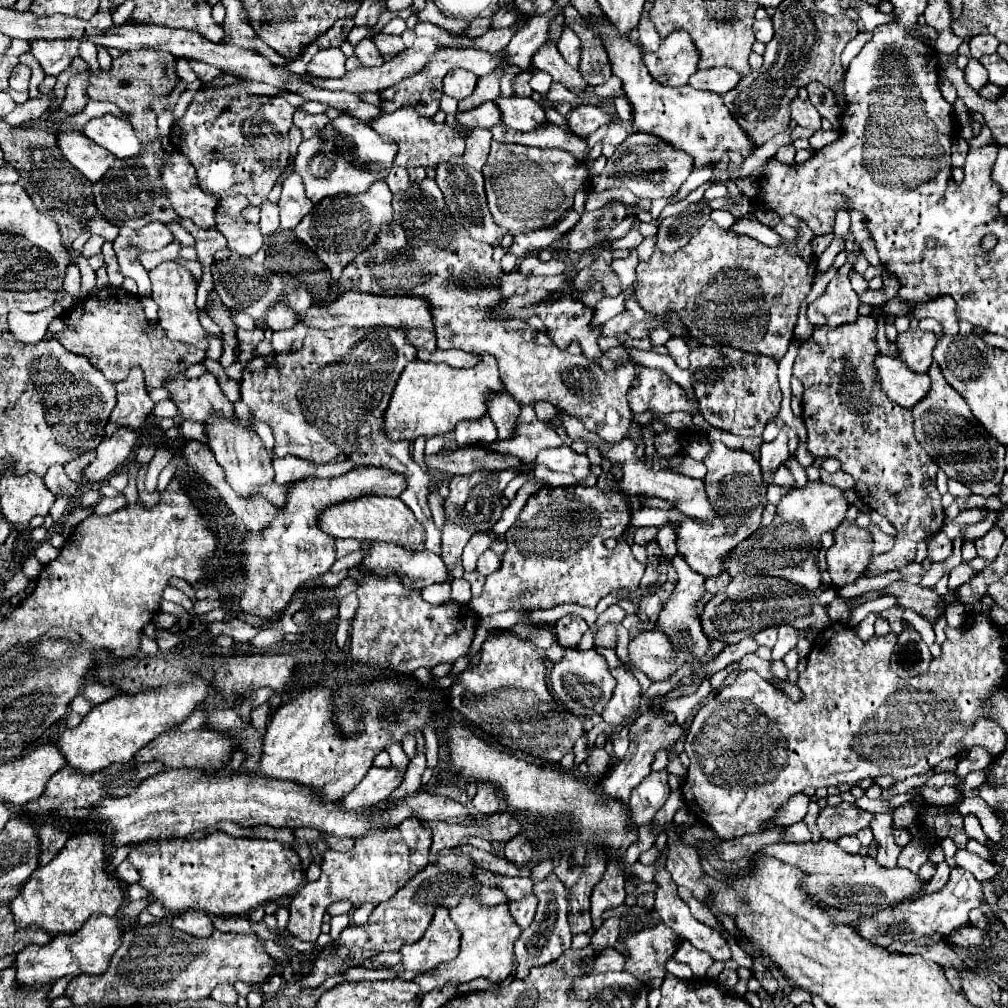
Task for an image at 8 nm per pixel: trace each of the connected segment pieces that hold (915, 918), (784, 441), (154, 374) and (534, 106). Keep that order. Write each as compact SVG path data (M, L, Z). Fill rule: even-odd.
M952 869L950 873L950 881L944 885L944 889L928 895L928 897L920 897L916 901L900 901L898 905L878 911L874 915L858 915L850 925L856 929L856 933L860 933L862 939L870 941L876 947L886 949L892 941L902 941L902 943L910 943L914 939L920 937L930 937L930 935L950 935L954 929L960 929L968 923L968 913L972 909L978 909L982 903L986 903L986 897L982 893L982 885L980 881L976 881L976 877L964 869Z
M784 425L784 429L780 431L776 441L760 447L760 467L762 467L762 481L764 481L764 485L772 485L774 471L780 467L782 461L786 461L786 457L790 457L788 437L786 437L788 429L790 427Z
M106 287L94 293L92 297L80 299L66 313L68 325L56 337L66 347L66 351L88 357L88 361L96 369L100 369L108 381L118 383L128 375L132 367L142 367L146 375L146 387L148 389L162 387L168 375L182 373L178 371L178 365L188 369L190 365L202 363L206 359L206 349L208 349L206 341L200 341L196 345L184 345L168 339L164 329L158 325L158 321L148 319L148 325L146 325L146 317L142 313L142 301L136 295L128 295L124 289L120 289L120 295L118 295L118 289L114 291L114 295L110 291L112 289ZM90 299L92 299L92 309L90 309Z
M496 97L496 107L502 113L504 125L518 129L518 131L532 131L540 125L544 125L548 119L544 117L544 109L540 103L532 101L530 97Z

